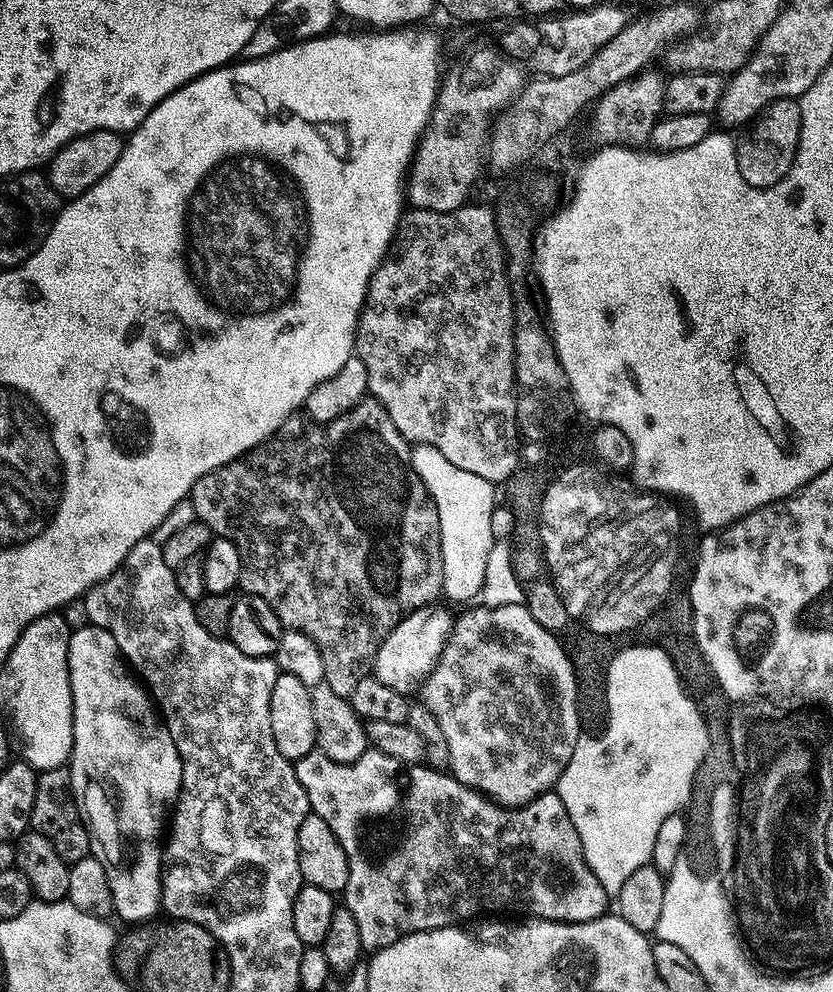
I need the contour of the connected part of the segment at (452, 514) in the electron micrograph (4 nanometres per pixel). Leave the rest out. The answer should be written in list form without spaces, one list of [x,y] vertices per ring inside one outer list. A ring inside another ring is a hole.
[[[425,444],[411,449],[412,471],[424,484],[432,505],[436,507],[440,523],[440,549],[442,550],[443,595],[452,600],[473,600],[479,597],[486,576],[486,558],[490,554],[494,537],[490,530],[490,514],[498,500],[492,497],[494,486],[470,470],[458,470],[454,462],[446,462],[438,450]]]

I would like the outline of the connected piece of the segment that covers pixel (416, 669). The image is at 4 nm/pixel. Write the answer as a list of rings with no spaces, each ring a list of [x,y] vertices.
[[[440,602],[425,604],[423,608],[416,608],[410,615],[404,617],[394,630],[378,646],[376,659],[372,661],[372,672],[385,686],[391,686],[405,694],[419,689],[424,679],[434,670],[446,642],[450,638],[454,625],[453,613],[448,613]]]

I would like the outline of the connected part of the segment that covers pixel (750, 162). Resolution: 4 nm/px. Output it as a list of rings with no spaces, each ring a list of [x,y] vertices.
[[[794,98],[778,99],[764,108],[760,117],[749,127],[746,138],[736,146],[738,170],[747,185],[755,189],[768,189],[777,185],[789,172],[789,166],[795,156],[792,145],[800,139],[801,108]]]

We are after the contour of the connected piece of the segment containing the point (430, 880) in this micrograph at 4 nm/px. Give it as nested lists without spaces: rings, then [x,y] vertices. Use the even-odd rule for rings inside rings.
[[[313,750],[301,760],[295,761],[294,767],[298,782],[302,782],[302,790],[306,790],[309,809],[318,818],[322,818],[322,822],[326,822],[326,826],[334,832],[346,854],[348,877],[342,893],[342,899],[344,899],[342,904],[343,907],[350,910],[350,914],[354,914],[354,919],[358,922],[358,935],[362,937],[362,946],[369,953],[375,954],[381,948],[390,946],[402,939],[403,936],[409,936],[415,932],[432,932],[435,928],[463,925],[468,922],[464,920],[470,919],[471,916],[480,916],[483,912],[492,912],[488,914],[504,914],[500,912],[531,913],[535,919],[557,920],[563,924],[577,924],[605,915],[607,908],[604,907],[607,904],[609,907],[610,898],[605,895],[602,886],[594,878],[594,874],[584,857],[582,842],[578,838],[578,830],[574,830],[574,822],[570,822],[570,814],[566,814],[566,806],[562,806],[562,798],[555,790],[543,792],[538,798],[534,798],[528,804],[523,804],[521,808],[506,808],[457,780],[453,782],[452,790],[456,790],[458,796],[364,796],[362,790],[364,790],[364,762],[366,760],[363,758],[366,758],[366,752],[362,754],[362,758],[358,758],[353,764],[339,764],[330,758],[326,758],[326,754]]]

